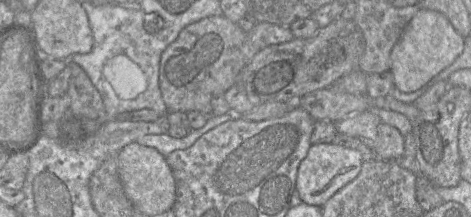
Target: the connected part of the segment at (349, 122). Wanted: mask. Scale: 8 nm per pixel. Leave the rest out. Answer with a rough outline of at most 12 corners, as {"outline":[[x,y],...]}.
{"outline":[[375,110],[335,122],[337,132],[374,150],[381,122]]}

